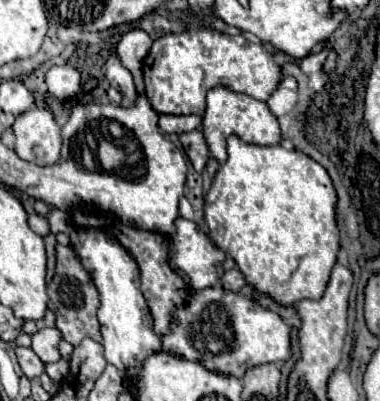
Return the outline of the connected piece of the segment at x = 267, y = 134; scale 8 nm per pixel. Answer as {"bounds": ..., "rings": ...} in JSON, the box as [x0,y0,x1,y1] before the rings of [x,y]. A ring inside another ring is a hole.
{"bounds":[203,88,281,164],"rings":[[[211,88],[207,92],[207,110],[203,116],[203,136],[209,146],[211,156],[223,164],[227,160],[227,148],[225,142],[231,134],[237,134],[241,140],[247,144],[257,144],[257,146],[273,146],[281,142],[281,130],[277,118],[271,114],[265,102],[255,100],[245,94],[235,94],[227,88]]]}

